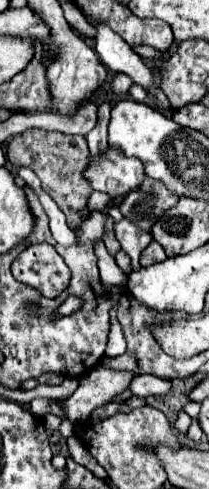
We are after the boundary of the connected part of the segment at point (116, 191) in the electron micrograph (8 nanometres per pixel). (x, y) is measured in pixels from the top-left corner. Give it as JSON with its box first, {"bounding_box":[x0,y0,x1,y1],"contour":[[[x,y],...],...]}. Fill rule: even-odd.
{"bounding_box":[85,147,147,199],"contour":[[[109,147],[107,155],[93,159],[85,171],[93,189],[111,195],[113,199],[125,197],[127,193],[139,189],[141,181],[147,177],[145,167],[135,157],[125,157],[121,151]]]}

